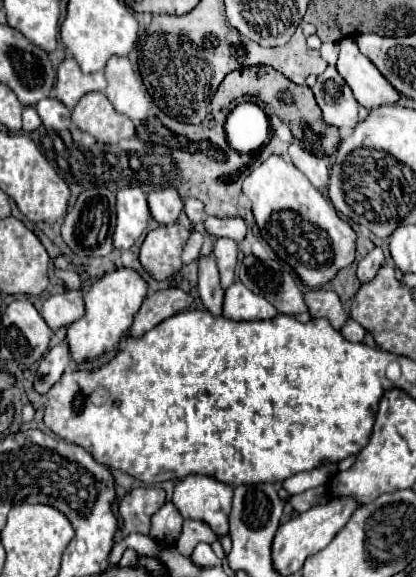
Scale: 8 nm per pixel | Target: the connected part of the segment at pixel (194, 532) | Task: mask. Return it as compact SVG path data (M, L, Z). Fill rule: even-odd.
M192 519L184 521L182 535L180 535L180 539L176 541L176 549L178 549L184 557L190 557L192 549L194 549L196 543L200 543L200 541L204 541L204 543L214 543L214 541L218 541L218 537L216 537L214 531L212 531L206 523L202 523L202 521L192 521Z

